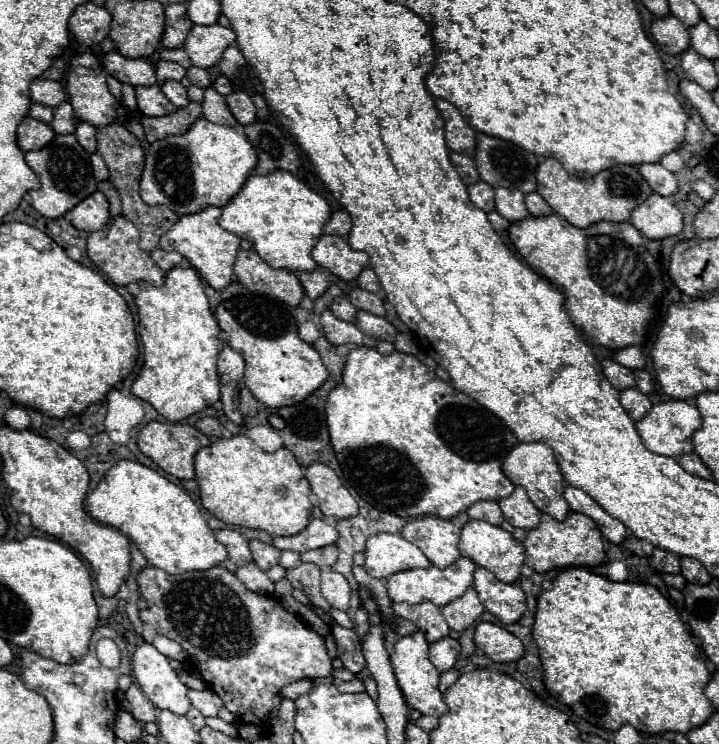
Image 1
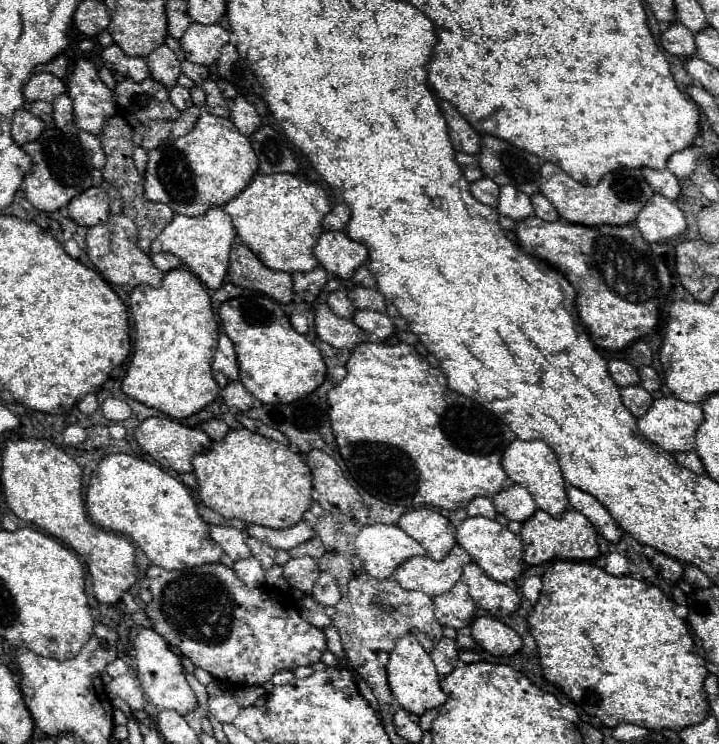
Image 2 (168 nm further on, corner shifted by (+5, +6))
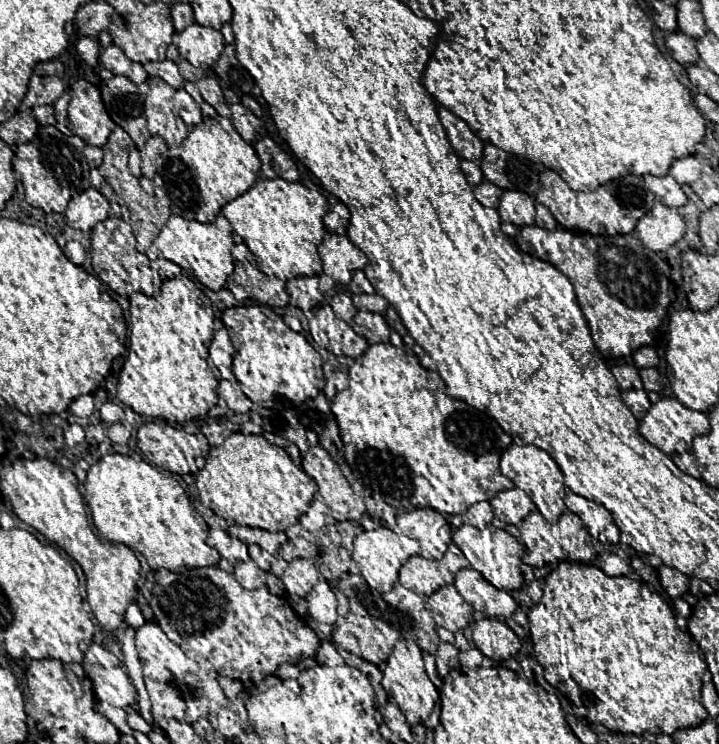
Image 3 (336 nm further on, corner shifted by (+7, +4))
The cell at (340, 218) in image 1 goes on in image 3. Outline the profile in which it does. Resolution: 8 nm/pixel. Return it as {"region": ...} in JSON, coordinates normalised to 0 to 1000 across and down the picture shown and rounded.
{"region":[[[458,265],[459,281],[455,289],[449,292],[449,302],[458,313],[469,313],[469,316],[480,316],[483,313],[483,302],[487,297],[485,281],[471,270],[471,267]]]}

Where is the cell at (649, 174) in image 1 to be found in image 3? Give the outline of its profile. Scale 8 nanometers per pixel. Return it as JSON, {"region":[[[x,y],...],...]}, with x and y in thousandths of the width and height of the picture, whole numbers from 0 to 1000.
{"region":[[[897,235],[894,238],[897,251],[917,265],[917,273],[933,281],[942,281],[947,276],[955,273],[955,262],[950,259],[950,254],[936,243],[933,235],[922,235],[922,238],[908,238],[908,235]]]}

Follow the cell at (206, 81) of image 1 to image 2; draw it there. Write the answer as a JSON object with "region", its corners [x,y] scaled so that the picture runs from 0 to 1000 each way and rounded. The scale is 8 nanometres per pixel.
{"region":[[[255,82],[255,85],[252,85],[252,95],[255,95],[271,114],[280,114],[280,112],[288,106],[288,90],[285,90],[285,87],[274,87],[274,85],[266,85],[266,82]]]}

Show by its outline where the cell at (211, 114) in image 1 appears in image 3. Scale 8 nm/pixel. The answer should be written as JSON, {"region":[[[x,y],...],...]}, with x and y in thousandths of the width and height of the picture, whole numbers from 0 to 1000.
{"region":[[[285,103],[274,112],[274,117],[277,117],[280,130],[282,130],[305,155],[318,157],[318,144],[316,144],[313,136],[310,136],[309,120],[302,105]]]}

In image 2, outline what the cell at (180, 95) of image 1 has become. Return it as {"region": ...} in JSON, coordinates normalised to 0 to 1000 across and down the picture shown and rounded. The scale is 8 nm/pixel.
{"region":[[[243,114],[241,120],[235,120],[235,133],[238,138],[249,147],[249,149],[257,149],[260,144],[266,144],[266,122],[252,117],[252,114]]]}

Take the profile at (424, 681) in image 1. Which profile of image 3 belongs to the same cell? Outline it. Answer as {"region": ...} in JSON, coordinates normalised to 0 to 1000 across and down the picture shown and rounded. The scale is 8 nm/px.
{"region":[[[561,859],[547,870],[547,875],[538,886],[535,902],[533,902],[530,921],[538,929],[538,934],[544,934],[549,940],[549,948],[558,953],[558,958],[569,974],[591,972],[597,966],[605,945],[611,942],[611,929],[605,926],[605,921],[591,907],[586,872],[580,870],[580,864],[574,859]]]}

